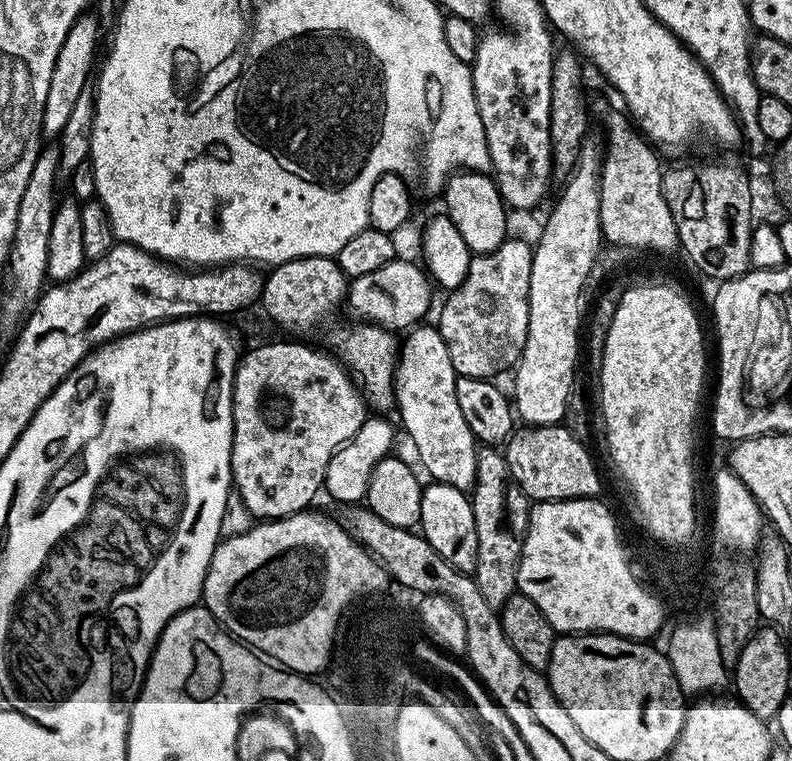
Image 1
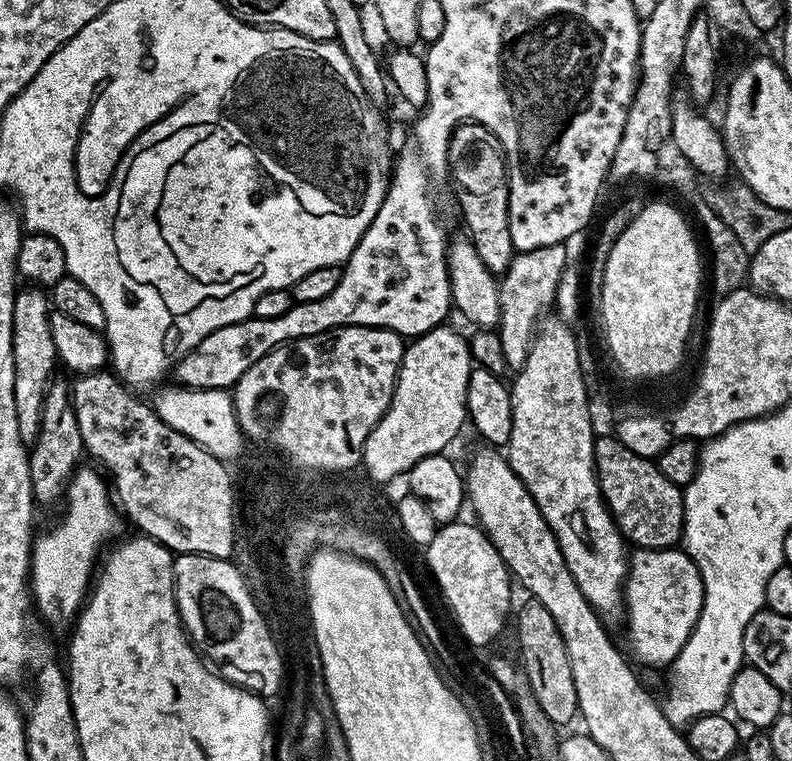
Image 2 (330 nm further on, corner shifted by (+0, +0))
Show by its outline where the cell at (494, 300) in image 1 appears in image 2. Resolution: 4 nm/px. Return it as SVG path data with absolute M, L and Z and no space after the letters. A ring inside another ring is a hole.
M551 244L542 246L538 250L517 252L503 276L499 277L500 322L498 331L502 338L502 351L506 354L509 369L518 370L526 362L538 321L545 315L544 307L547 304L548 307L555 305L556 291L565 266L564 245Z

